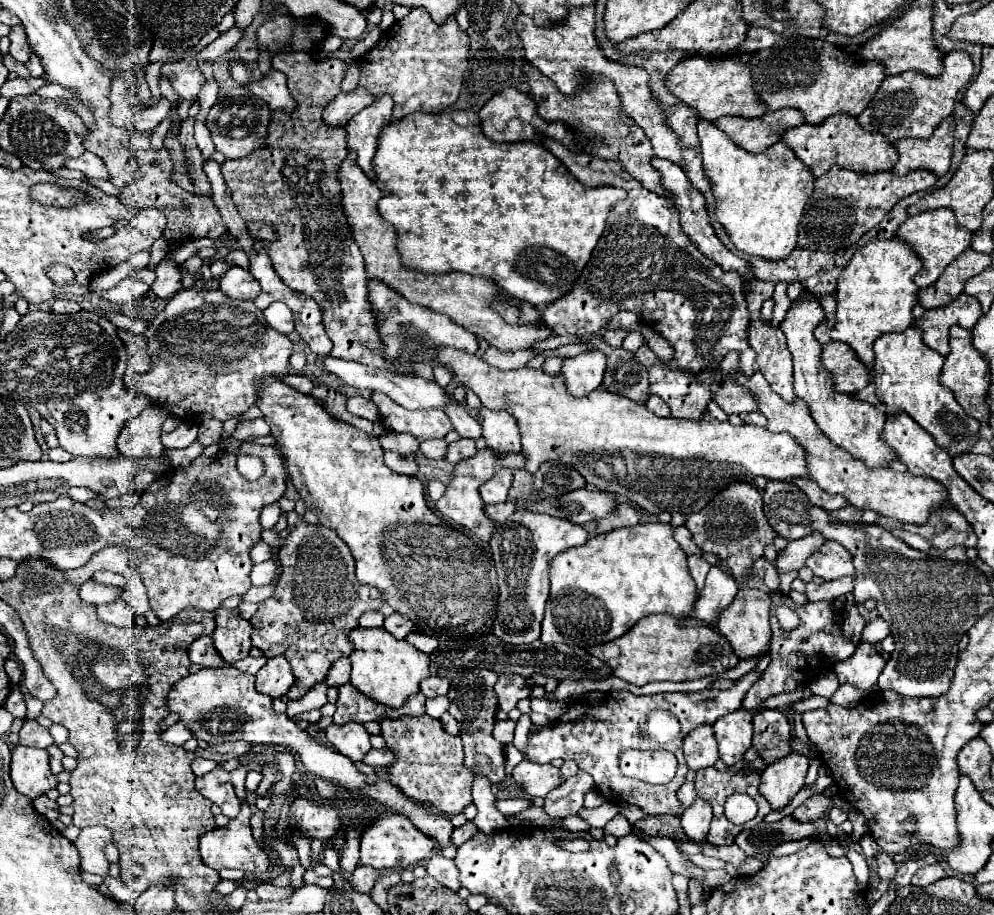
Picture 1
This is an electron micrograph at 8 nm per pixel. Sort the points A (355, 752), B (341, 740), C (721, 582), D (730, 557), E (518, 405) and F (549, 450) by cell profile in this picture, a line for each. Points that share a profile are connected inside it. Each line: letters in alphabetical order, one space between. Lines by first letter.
A B
C
D
E F

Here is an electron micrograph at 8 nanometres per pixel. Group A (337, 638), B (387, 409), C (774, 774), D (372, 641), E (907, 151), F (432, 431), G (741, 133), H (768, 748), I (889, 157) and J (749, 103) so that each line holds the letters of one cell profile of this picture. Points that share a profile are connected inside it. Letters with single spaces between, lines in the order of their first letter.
A
B F
C
D
E
G
H
I
J

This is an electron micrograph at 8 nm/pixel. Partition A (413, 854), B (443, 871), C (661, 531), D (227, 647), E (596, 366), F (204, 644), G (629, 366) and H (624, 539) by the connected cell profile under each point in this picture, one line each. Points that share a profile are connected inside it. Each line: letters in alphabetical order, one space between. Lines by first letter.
A
B
C H
D
E
F
G

